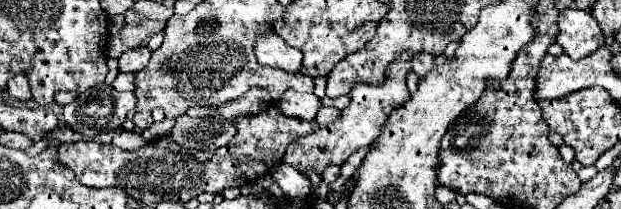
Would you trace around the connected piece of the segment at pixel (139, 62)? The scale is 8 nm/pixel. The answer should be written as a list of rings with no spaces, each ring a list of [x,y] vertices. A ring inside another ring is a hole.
[[[144,46],[142,50],[128,50],[124,52],[120,58],[118,58],[118,64],[120,64],[120,72],[138,72],[142,70],[148,60],[150,60],[150,54],[152,50],[148,46]]]

